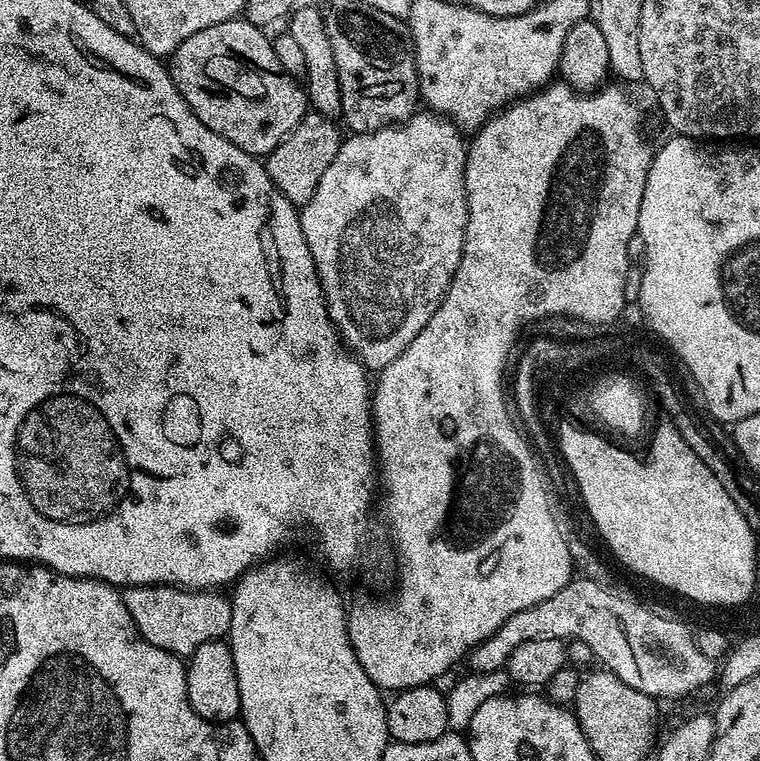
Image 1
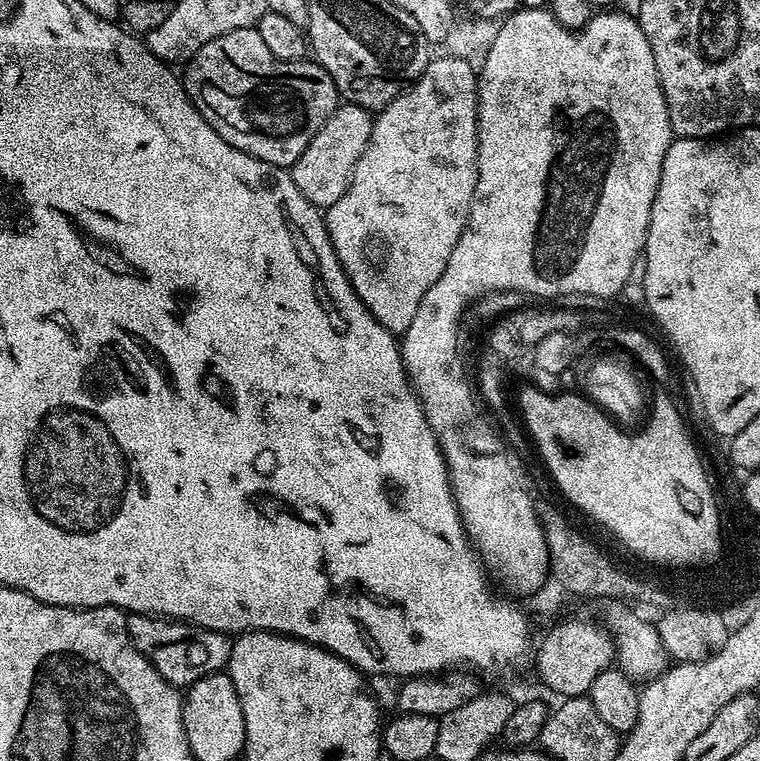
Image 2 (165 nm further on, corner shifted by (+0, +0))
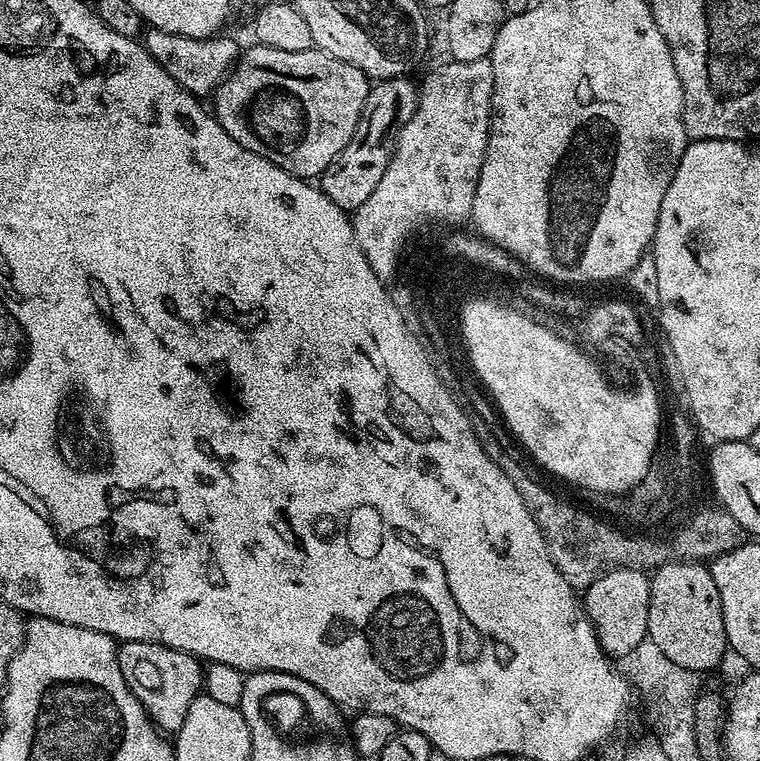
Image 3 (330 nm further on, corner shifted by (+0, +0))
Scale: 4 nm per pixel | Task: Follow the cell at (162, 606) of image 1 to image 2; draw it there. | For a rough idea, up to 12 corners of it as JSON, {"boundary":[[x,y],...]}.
{"boundary":[[133,612],[134,647],[177,690],[225,671],[229,633]]}

